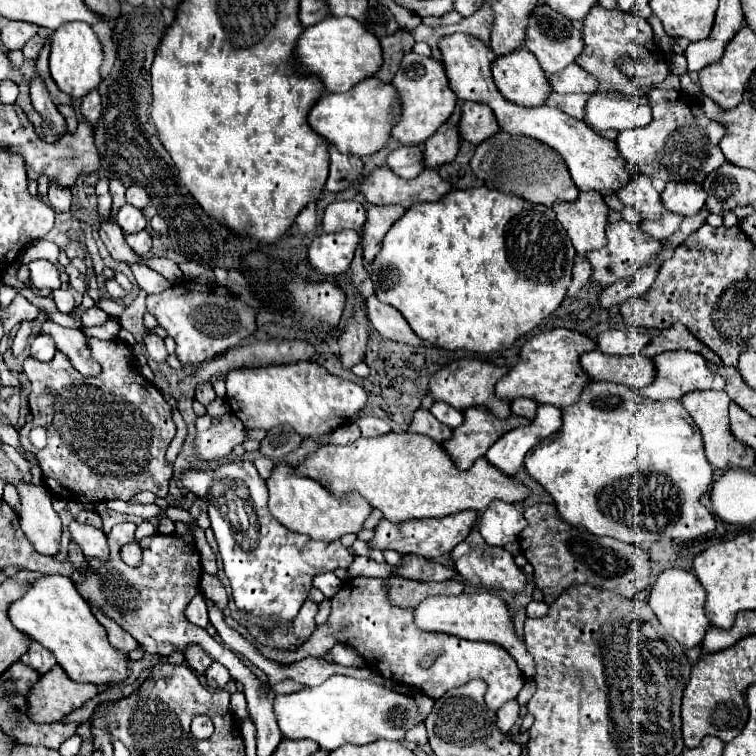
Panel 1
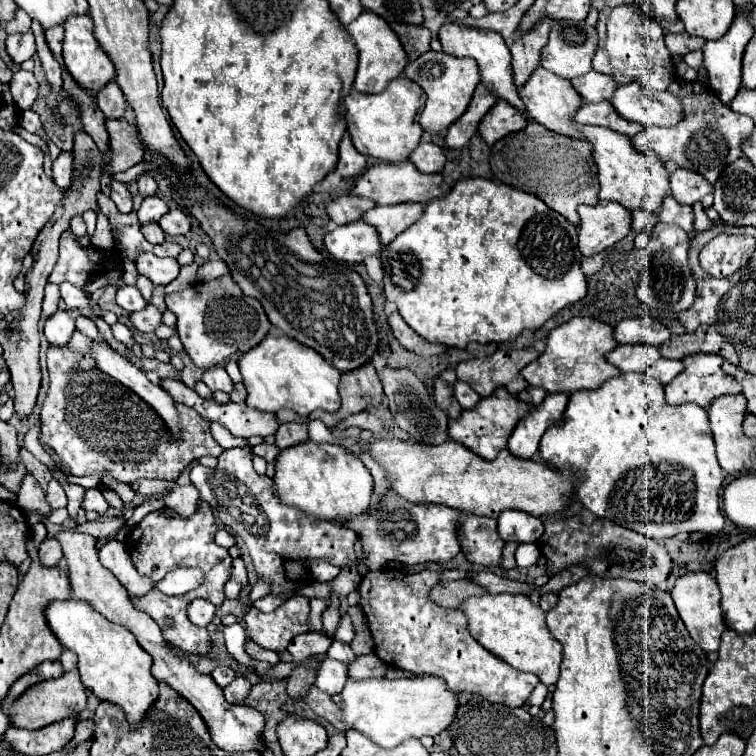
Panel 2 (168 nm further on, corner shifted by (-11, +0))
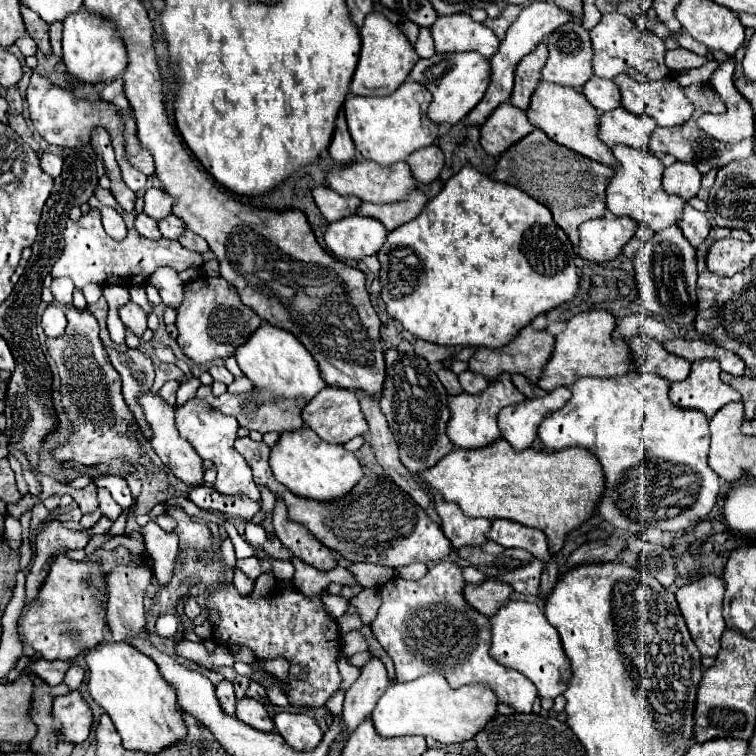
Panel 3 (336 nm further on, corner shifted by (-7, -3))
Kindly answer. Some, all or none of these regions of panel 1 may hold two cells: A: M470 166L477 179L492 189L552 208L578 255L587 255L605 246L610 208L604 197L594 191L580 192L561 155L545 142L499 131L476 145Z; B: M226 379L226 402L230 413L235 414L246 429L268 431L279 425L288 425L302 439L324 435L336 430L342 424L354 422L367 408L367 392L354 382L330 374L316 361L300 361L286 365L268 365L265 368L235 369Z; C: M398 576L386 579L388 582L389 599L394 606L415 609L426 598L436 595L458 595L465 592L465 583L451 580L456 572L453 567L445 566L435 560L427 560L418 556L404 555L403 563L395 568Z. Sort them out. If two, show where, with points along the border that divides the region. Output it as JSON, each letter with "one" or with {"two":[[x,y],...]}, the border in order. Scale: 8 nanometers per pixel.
{"A":{"two":[[580,192],[574,201],[557,201],[552,207]]},"B":"one","C":{"two":[[398,575],[420,580],[450,580]]}}

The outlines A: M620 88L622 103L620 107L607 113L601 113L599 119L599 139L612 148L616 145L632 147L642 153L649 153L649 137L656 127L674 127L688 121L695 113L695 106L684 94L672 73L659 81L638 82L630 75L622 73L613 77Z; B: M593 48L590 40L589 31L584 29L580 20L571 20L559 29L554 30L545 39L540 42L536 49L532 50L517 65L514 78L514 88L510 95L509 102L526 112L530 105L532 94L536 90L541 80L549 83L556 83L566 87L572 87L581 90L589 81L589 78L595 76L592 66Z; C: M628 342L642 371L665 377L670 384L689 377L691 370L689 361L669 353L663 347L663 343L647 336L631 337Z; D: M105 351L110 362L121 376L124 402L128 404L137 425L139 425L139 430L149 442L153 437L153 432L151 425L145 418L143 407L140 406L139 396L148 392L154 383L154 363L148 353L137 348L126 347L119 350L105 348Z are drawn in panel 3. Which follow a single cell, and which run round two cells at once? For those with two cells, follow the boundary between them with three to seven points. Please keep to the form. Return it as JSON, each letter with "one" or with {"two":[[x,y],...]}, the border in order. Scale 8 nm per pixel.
{"A":{"two":[[620,106],[636,114],[651,116],[659,126]]},"B":{"two":[[545,42],[548,54],[540,71],[542,79]]},"C":"one","D":"one"}

